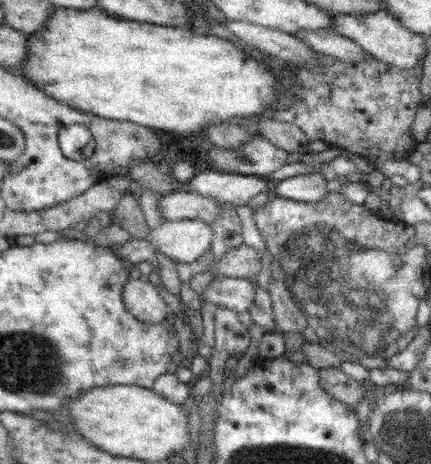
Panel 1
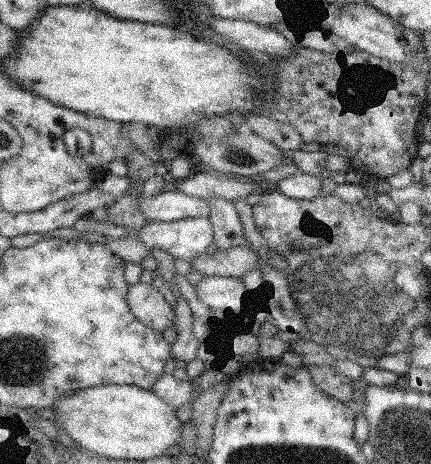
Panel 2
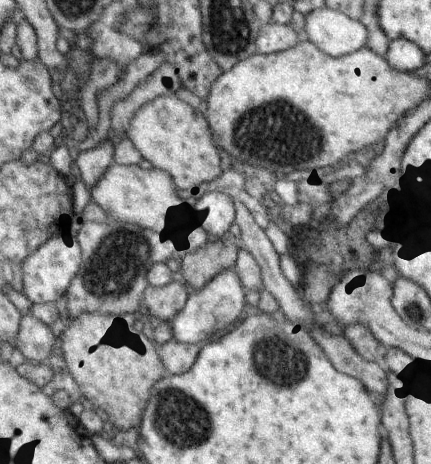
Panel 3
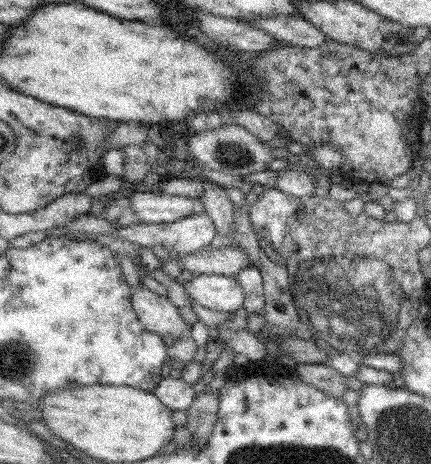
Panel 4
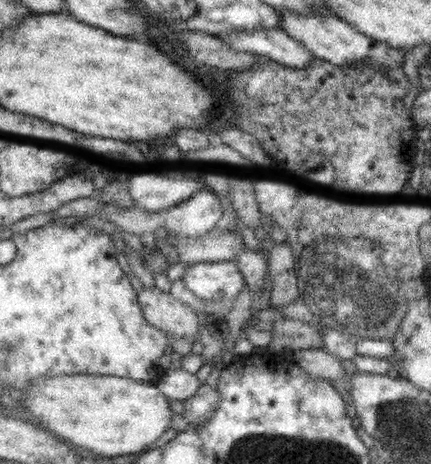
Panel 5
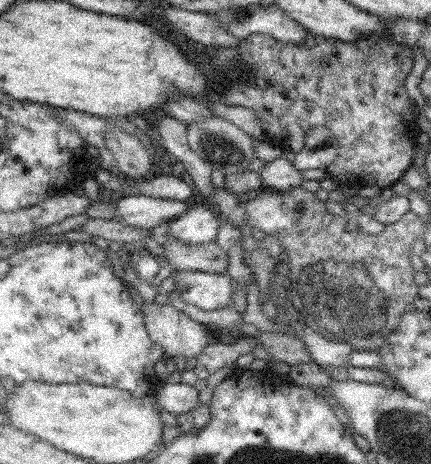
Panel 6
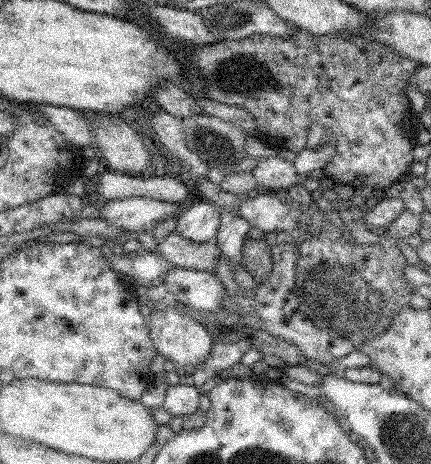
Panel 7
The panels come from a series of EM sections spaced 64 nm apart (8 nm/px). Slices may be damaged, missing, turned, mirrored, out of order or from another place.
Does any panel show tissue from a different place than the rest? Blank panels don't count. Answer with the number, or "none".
3

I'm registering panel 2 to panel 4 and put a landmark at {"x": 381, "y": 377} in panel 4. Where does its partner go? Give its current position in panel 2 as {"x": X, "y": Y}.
{"x": 381, "y": 377}

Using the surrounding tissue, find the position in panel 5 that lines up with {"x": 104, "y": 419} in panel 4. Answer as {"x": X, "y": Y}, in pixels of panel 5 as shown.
{"x": 106, "y": 409}

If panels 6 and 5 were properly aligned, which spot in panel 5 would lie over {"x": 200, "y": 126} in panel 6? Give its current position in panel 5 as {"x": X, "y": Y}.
{"x": 194, "y": 150}

